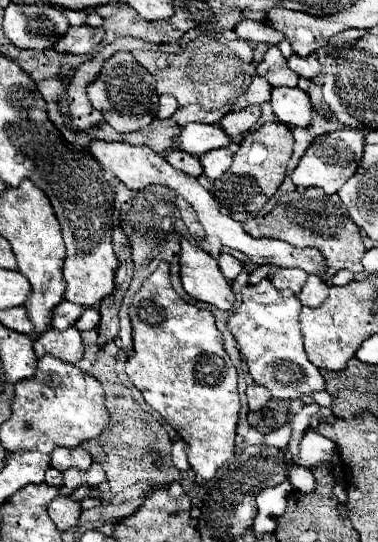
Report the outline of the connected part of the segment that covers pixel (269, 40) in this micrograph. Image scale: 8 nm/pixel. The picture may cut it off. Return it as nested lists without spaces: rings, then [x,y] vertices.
[[[241,20],[235,28],[237,36],[241,40],[253,40],[253,42],[265,42],[265,44],[279,44],[285,40],[281,32],[277,32],[271,22],[253,22],[253,20]]]

